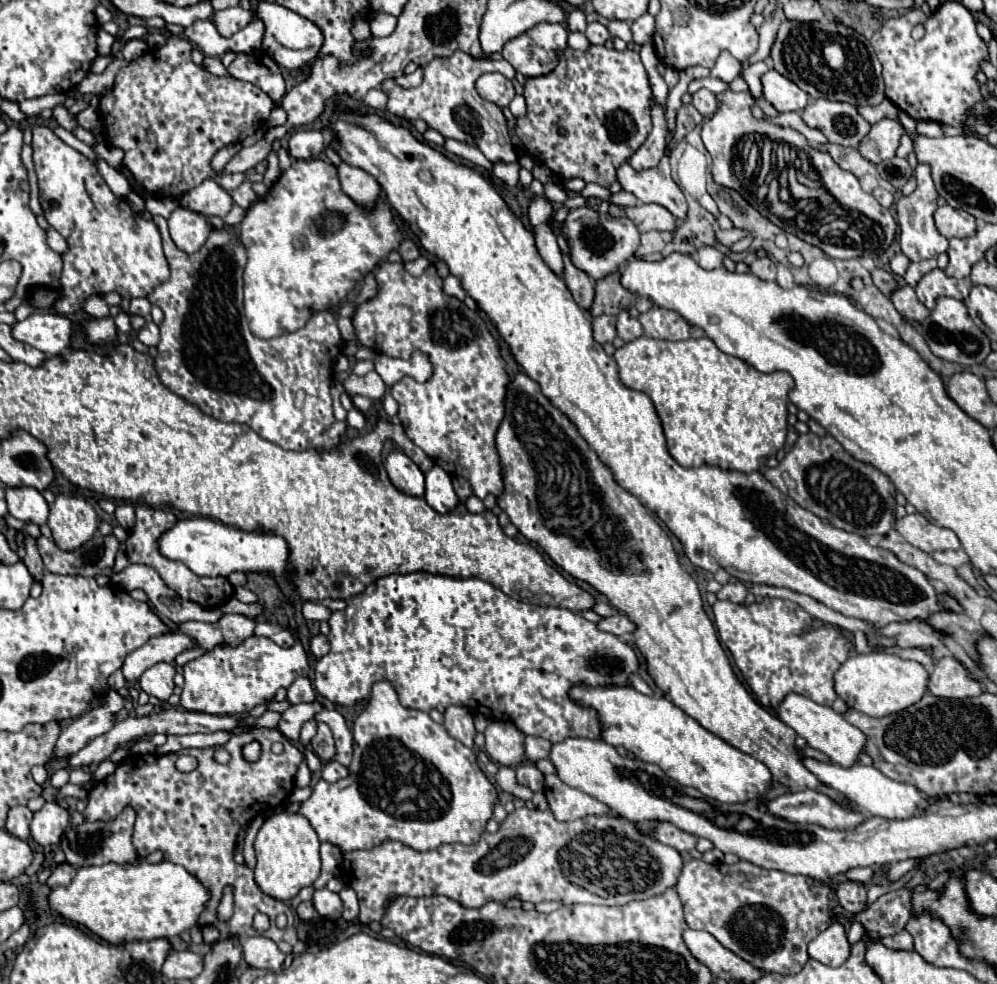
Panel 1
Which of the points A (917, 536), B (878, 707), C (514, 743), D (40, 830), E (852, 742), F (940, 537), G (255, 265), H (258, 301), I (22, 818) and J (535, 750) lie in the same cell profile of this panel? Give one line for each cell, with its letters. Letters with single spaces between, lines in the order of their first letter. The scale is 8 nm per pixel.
A F
B
C
D
E
G H
I
J

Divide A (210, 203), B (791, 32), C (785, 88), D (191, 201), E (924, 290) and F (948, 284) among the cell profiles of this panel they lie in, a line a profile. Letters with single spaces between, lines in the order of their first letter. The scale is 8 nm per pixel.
A D
B
C
E F

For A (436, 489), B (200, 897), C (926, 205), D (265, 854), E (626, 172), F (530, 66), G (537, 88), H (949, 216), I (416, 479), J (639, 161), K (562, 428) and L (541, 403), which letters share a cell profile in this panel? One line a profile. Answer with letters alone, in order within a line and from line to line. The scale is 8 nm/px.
A
B
C
D
E
F
G
H
I
J
K L

